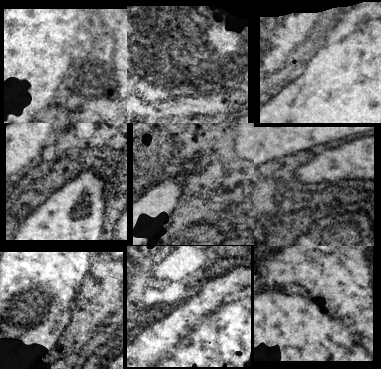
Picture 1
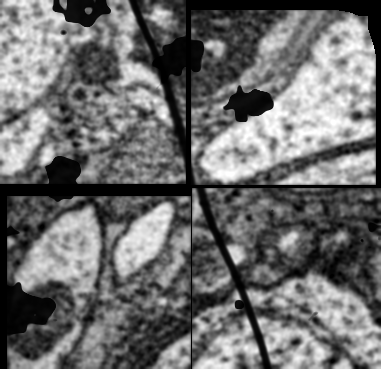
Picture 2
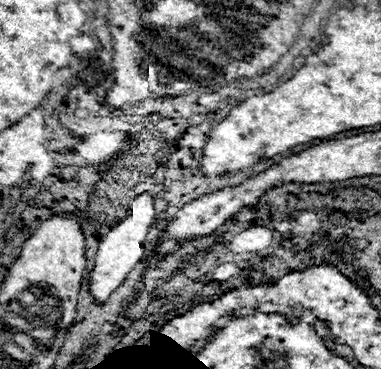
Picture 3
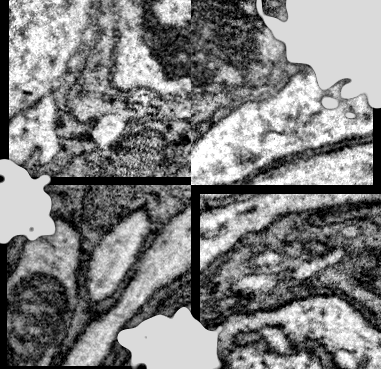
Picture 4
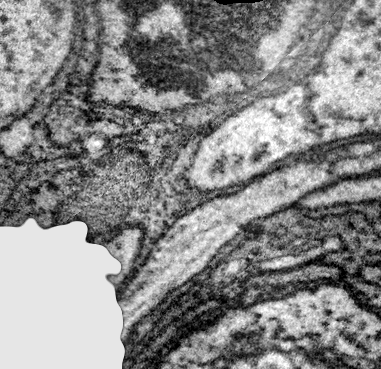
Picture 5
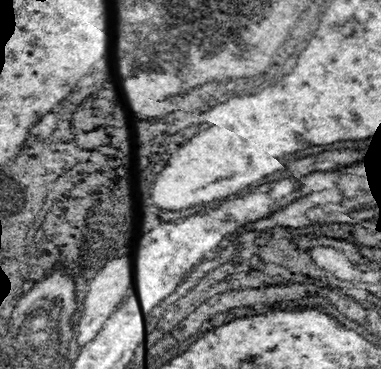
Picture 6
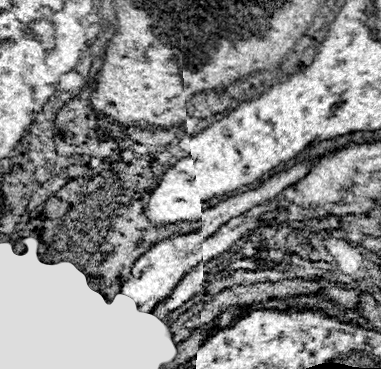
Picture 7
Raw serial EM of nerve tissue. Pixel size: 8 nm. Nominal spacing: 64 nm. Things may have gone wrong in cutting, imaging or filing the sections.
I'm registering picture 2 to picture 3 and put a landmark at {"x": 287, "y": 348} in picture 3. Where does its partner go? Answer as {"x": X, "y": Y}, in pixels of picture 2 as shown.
{"x": 276, "y": 359}

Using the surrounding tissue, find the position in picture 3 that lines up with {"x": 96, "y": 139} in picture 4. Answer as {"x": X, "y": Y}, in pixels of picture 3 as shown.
{"x": 87, "y": 157}

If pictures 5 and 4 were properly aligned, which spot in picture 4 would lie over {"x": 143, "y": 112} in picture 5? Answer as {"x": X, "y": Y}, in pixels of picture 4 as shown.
{"x": 157, "y": 99}

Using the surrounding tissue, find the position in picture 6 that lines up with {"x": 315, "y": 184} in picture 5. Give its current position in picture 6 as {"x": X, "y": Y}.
{"x": 304, "y": 195}

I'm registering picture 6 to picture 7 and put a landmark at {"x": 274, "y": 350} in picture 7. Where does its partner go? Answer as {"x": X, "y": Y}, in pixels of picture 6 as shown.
{"x": 258, "y": 366}

